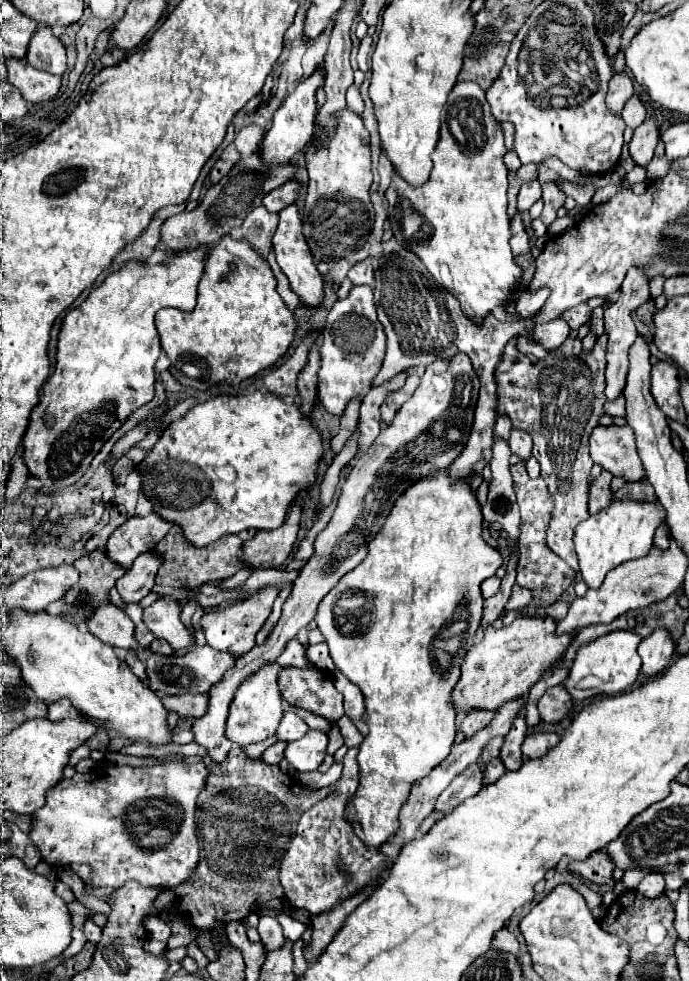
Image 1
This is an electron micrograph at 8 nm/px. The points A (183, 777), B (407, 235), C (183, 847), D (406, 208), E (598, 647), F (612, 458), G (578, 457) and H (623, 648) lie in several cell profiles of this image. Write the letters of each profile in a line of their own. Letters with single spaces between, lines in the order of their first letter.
A C
B D
E H
F
G

